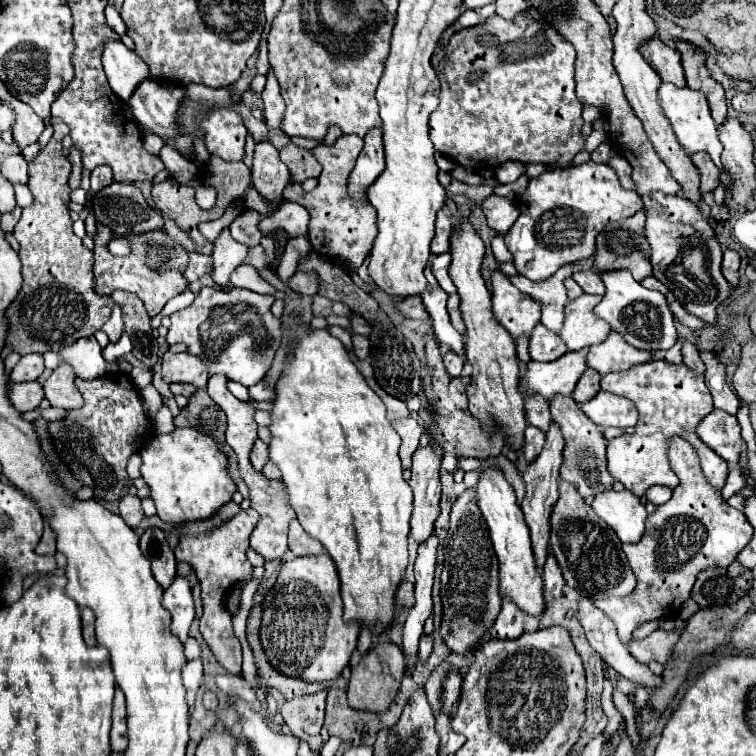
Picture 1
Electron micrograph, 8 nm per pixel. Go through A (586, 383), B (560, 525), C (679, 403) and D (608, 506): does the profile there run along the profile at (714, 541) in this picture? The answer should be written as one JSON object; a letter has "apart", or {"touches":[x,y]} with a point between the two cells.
{"A":"apart","B":{"touches":[632,572]},"C":{"touches":[698,460]},"D":{"touches":[641,536]}}

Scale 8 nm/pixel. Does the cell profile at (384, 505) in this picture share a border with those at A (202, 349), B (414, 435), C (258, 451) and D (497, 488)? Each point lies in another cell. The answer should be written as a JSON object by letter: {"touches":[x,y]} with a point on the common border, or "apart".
{"A":{"touches":[280,327]},"B":{"touches":[400,444]},"C":{"touches":[267,452]},"D":"apart"}

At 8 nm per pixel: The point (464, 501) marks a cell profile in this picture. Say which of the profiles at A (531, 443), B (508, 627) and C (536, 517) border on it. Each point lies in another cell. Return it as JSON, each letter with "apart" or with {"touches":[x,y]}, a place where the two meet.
{"A":"apart","B":{"touches":[497,614]},"C":"apart"}

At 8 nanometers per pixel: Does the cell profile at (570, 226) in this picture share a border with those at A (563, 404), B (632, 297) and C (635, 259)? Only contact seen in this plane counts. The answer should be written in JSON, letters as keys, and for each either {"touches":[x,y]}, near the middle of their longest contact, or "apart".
{"A":"apart","B":"apart","C":{"touches":[612,223]}}

